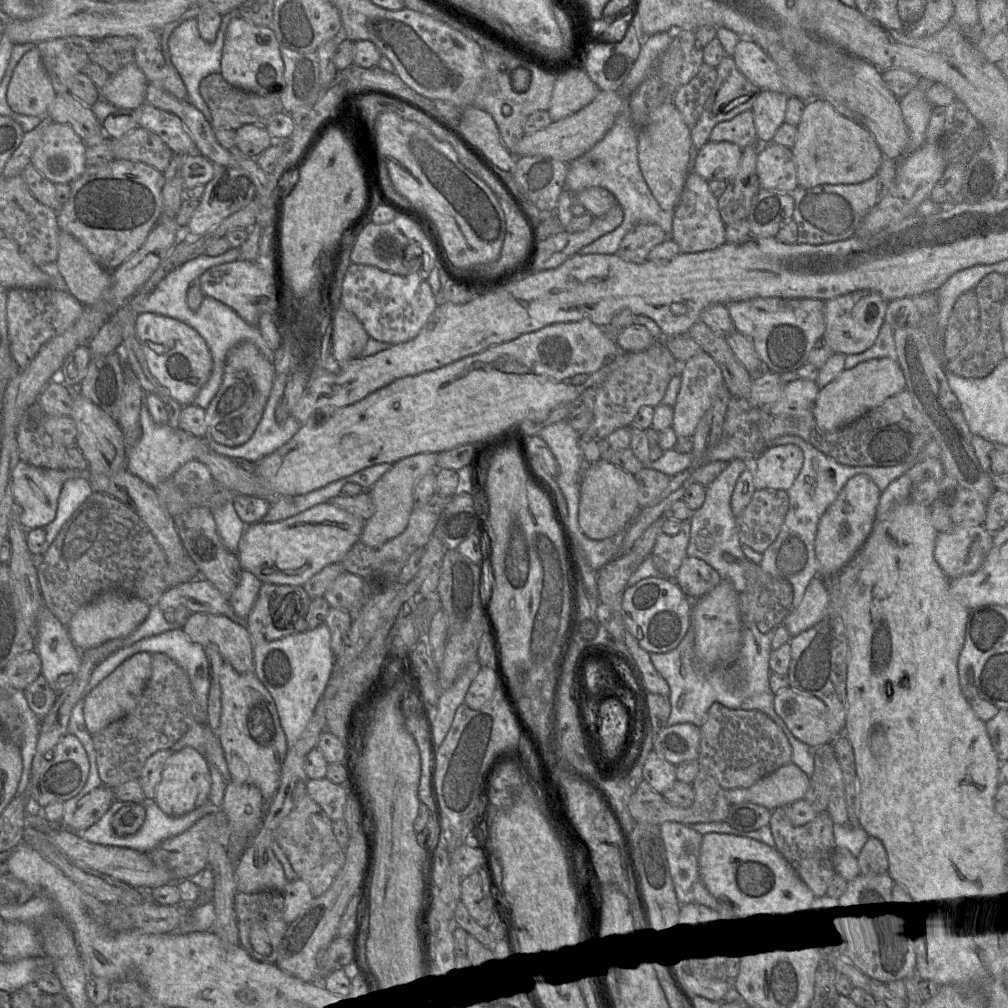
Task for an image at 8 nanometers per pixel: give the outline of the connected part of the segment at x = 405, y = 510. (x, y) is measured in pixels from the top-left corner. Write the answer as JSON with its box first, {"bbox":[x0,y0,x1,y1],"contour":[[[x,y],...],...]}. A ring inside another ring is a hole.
{"bbox":[360,453,438,548],"contour":[[[419,453],[405,457],[393,466],[369,489],[375,504],[375,513],[365,521],[360,540],[372,548],[380,548],[404,532],[413,510],[413,491],[417,481],[437,470],[438,453]]]}

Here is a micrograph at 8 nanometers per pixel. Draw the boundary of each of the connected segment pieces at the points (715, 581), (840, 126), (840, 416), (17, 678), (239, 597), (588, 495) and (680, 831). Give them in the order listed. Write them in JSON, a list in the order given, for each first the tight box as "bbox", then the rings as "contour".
[{"bbox":[675,556,721,599],"contour":[[[687,556],[675,577],[685,595],[698,599],[713,590],[721,581],[719,573],[705,561]]]},{"bbox":[791,98,884,188],"contour":[[[823,98],[806,101],[791,150],[796,163],[798,188],[862,183],[877,174],[884,156],[868,129],[840,114]]]},{"bbox":[813,357,906,431],"contour":[[[888,357],[868,360],[851,369],[844,369],[834,380],[820,389],[813,416],[820,428],[833,431],[857,420],[905,388],[906,379],[898,361]]]},{"bbox":[4,650,41,690],"contour":[[[34,650],[18,654],[4,669],[10,684],[19,690],[25,689],[41,675],[41,659]]]},{"bbox":[229,570,262,620],"contour":[[[242,570],[239,583],[229,597],[237,620],[245,620],[258,597],[261,585],[262,582],[253,573]]]},{"bbox":[578,459,639,540],"contour":[[[602,459],[584,469],[578,519],[586,536],[603,540],[617,534],[626,529],[639,509],[638,486],[632,473]]]},{"bbox":[659,822,724,913],"contour":[[[664,822],[659,825],[663,840],[667,862],[675,893],[679,902],[683,905],[698,903],[710,905],[724,913],[722,901],[714,897],[703,884],[698,867],[698,857],[702,844],[703,835],[695,831],[690,825],[677,822]]]}]

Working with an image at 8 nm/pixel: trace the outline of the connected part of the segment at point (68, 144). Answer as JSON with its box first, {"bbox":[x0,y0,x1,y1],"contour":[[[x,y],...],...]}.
{"bbox":[31,122,87,184],"contour":[[[49,122],[31,165],[54,184],[70,184],[87,168],[86,144],[65,124]]]}

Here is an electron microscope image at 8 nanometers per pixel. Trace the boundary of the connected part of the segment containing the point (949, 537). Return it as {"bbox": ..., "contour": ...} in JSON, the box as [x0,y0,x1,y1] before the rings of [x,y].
{"bbox":[934,524,994,578],"contour":[[[958,524],[948,531],[939,532],[934,557],[943,572],[950,578],[959,578],[976,572],[984,563],[993,545],[994,533],[982,525]]]}

